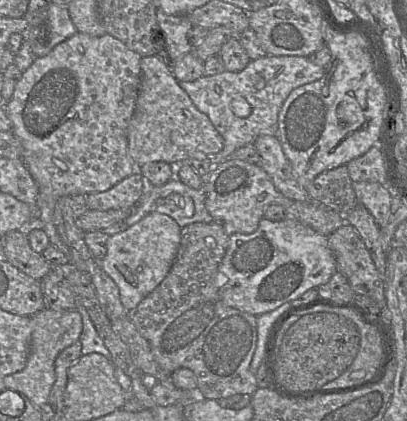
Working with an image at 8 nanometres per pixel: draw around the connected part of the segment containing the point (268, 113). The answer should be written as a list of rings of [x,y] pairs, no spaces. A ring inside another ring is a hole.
[[[294,55],[266,56],[251,60],[239,72],[224,71],[220,74],[202,76],[192,82],[179,81],[181,88],[189,95],[193,104],[206,114],[224,139],[223,149],[212,156],[212,166],[219,165],[237,149],[253,143],[259,136],[275,136],[278,129],[279,112],[296,88],[321,79],[325,69],[310,62],[308,58]],[[244,97],[252,106],[252,113],[245,118],[237,117],[231,110],[231,102]]]

